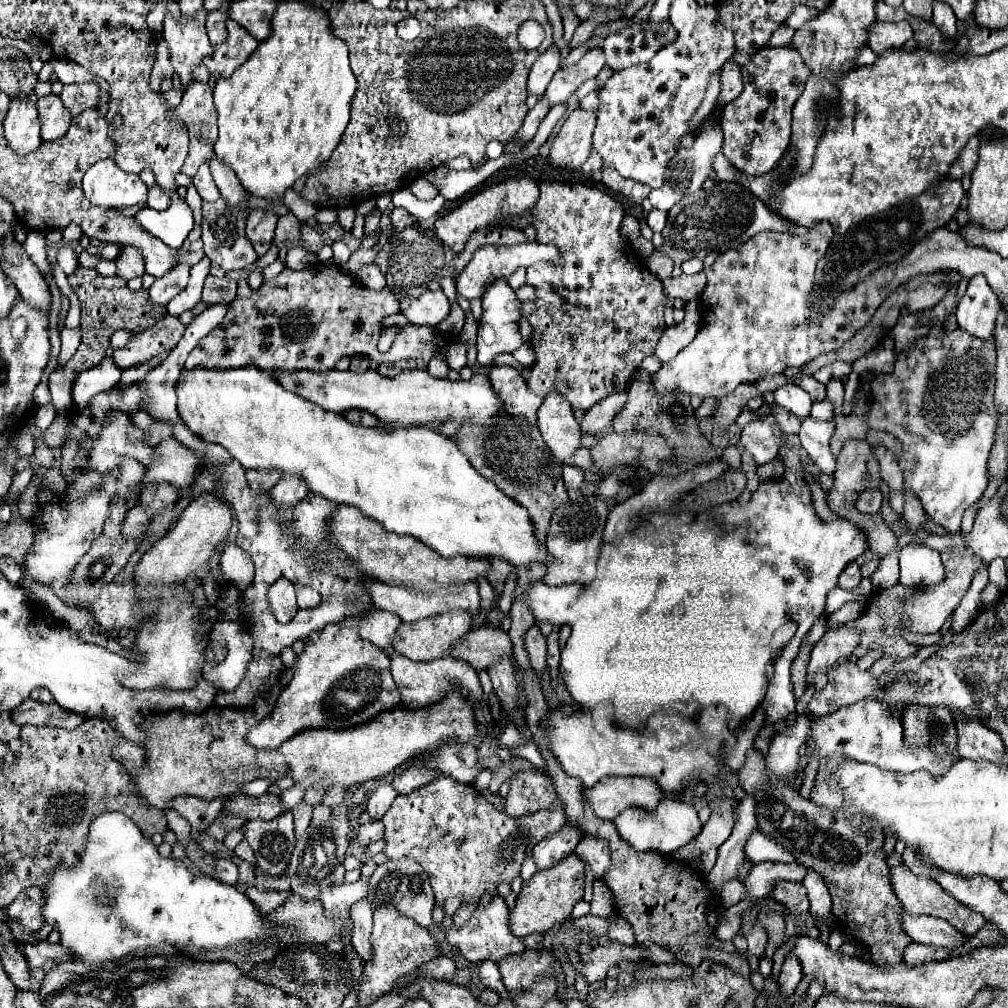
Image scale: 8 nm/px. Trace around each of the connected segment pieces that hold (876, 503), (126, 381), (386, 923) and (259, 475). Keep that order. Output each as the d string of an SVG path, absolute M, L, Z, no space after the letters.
M865 489L855 507L861 511L861 513L877 513L881 509L881 503L883 503L883 491L881 489Z
M171 350L163 352L163 354L159 354L149 361L139 363L136 366L126 369L122 372L121 381L118 385L113 389L121 389L121 385L129 385L130 383L136 383L138 381L142 381L147 373L160 365L168 356Z
M377 907L373 913L373 931L371 931L371 961L363 963L363 975L357 987L357 1007L367 1007L381 995L385 995L395 983L405 979L411 973L439 955L439 943L429 935L429 931L403 915L397 915L393 907Z
M247 471L247 481L253 493L267 493L279 479L279 471Z

